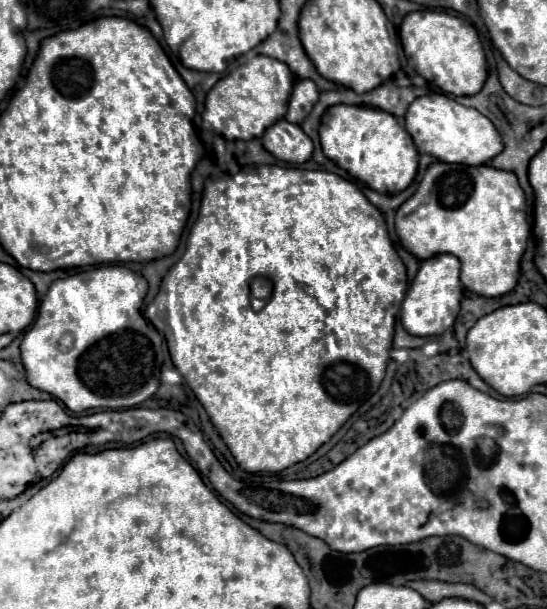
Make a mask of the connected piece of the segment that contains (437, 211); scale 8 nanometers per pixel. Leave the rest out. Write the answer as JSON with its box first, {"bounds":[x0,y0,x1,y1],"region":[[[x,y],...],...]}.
{"bounds":[396,161,530,297],"region":[[[434,161],[416,193],[396,211],[396,233],[402,247],[420,261],[438,253],[458,257],[465,290],[500,297],[512,291],[518,281],[520,259],[530,235],[524,191],[510,171]]]}

